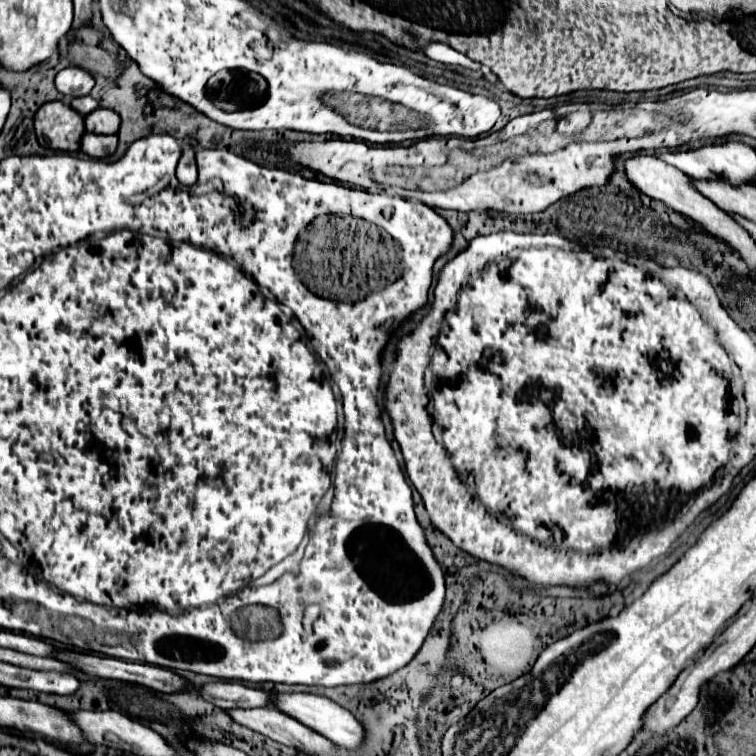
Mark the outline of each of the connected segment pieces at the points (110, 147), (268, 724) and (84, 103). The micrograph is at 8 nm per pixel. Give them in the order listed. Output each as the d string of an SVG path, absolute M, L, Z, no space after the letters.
M83 134L81 150L93 158L105 158L113 154L117 148L117 136L103 136L103 134Z
M253 708L253 710L227 710L229 716L279 742L279 744L285 744L289 748L295 748L299 752L307 752L307 754L333 754L337 750L337 746L323 738L319 732L303 726L299 720L291 718L289 714L283 714L281 710L275 710L275 708Z
M83 96L83 98L73 98L73 100L71 100L71 106L73 106L81 116L85 116L85 114L89 114L91 110L95 110L99 104L97 104L97 100L93 100L91 96Z

